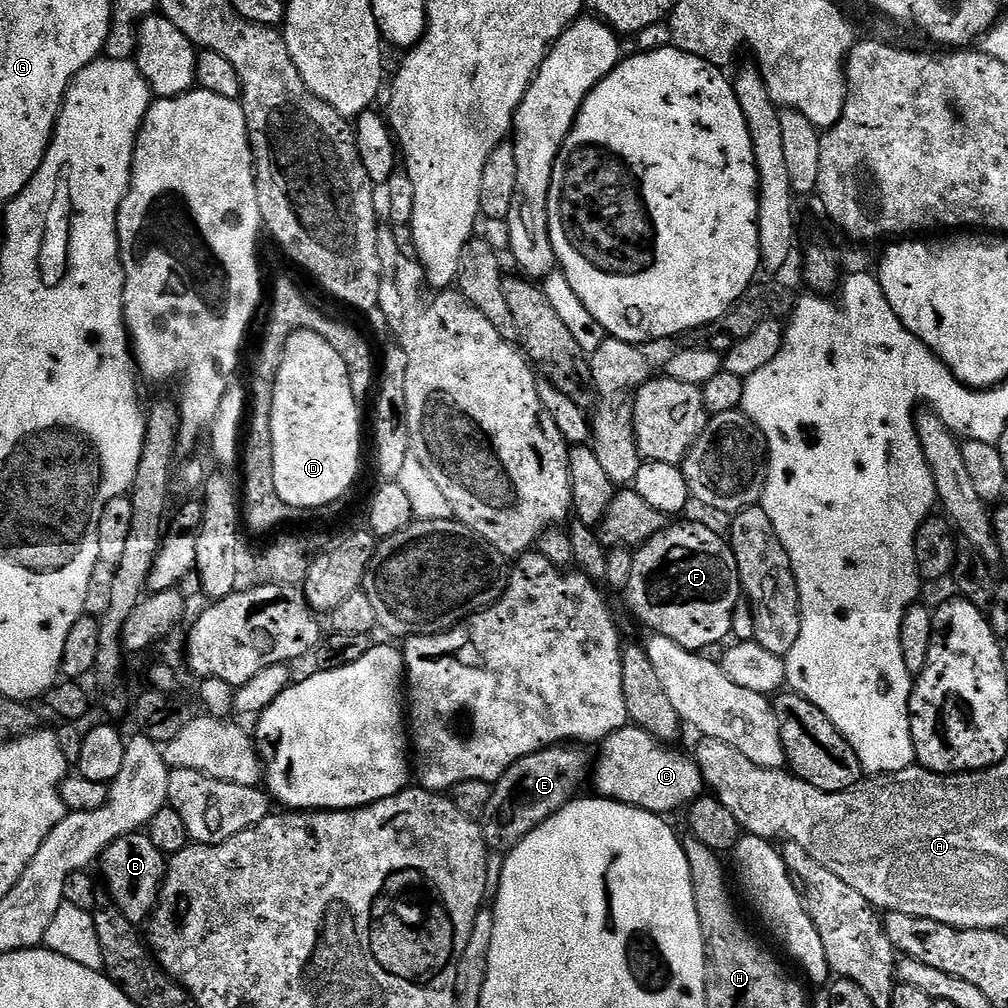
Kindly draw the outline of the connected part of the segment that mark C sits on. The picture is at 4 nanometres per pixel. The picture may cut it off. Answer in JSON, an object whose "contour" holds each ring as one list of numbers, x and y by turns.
{"contour":[[629,722,622,730,611,732,604,741,600,757,595,757,594,767,590,772,591,787,596,787,595,795,605,800,616,800,619,804,629,804,635,808,641,808,647,812,652,812,655,816,667,817,668,812,676,812,687,809,689,804,693,804,698,797,705,795,706,785,700,767,696,765,695,759,691,755,683,756,680,752,675,752,672,746,665,746,661,741,653,738,646,730,636,727]]}

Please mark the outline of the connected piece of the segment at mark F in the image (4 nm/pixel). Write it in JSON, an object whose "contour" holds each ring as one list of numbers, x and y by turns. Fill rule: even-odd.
{"contour":[[669,523,654,538,650,538,633,555,633,570,626,589,628,604,632,612,657,636,670,638,678,646,691,652,698,652,702,646,710,643,720,644,732,628,732,619,736,616,736,603,741,603,742,589,738,566,734,562,732,545,723,535,704,524]]}

